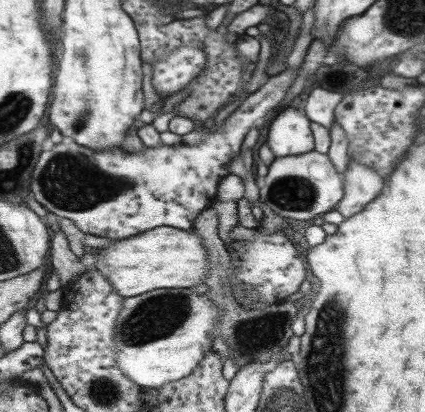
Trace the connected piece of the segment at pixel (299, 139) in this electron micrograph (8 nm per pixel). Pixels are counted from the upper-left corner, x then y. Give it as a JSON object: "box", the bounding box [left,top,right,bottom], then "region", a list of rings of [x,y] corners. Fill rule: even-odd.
{"box":[266,106,315,158],"region":[[[286,106],[277,112],[276,118],[268,126],[266,136],[275,158],[298,156],[313,150],[315,140],[311,123],[302,108]]]}

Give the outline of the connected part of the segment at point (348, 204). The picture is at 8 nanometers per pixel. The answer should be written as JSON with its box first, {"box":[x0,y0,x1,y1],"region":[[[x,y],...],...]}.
{"box":[334,158,384,219],"region":[[[354,158],[350,160],[344,176],[344,195],[334,210],[347,219],[359,214],[375,201],[384,184],[382,176],[372,166],[358,164]]]}

